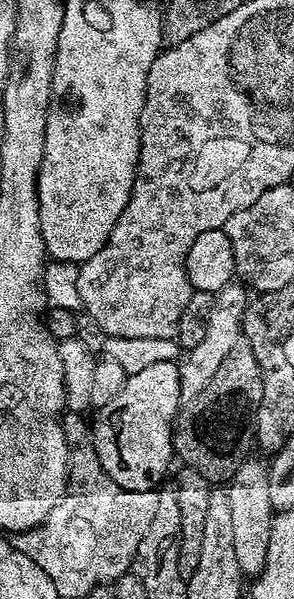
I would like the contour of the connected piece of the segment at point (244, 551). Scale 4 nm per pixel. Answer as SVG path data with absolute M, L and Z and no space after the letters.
M248 459L237 467L237 471L226 486L229 507L233 518L233 548L237 554L237 564L241 566L244 578L254 579L265 567L269 555L269 535L273 510L269 499L269 465L266 460Z

